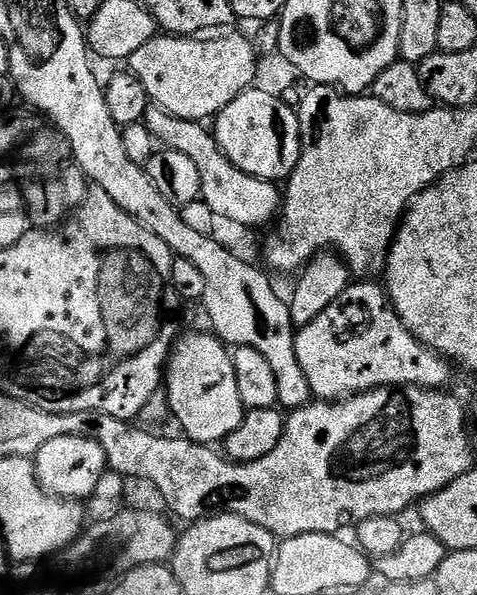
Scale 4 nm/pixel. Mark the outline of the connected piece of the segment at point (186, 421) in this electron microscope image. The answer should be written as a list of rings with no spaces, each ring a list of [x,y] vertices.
[[[190,332],[187,336],[185,333],[174,341],[170,349],[170,359],[166,361],[164,369],[164,389],[170,404],[169,415],[174,420],[178,419],[178,424],[182,427],[181,435],[196,444],[214,446],[217,445],[217,440],[218,443],[225,441],[226,436],[232,434],[232,430],[242,425],[244,409],[240,402],[240,389],[236,387],[236,370],[231,349],[217,336],[206,332]]]

